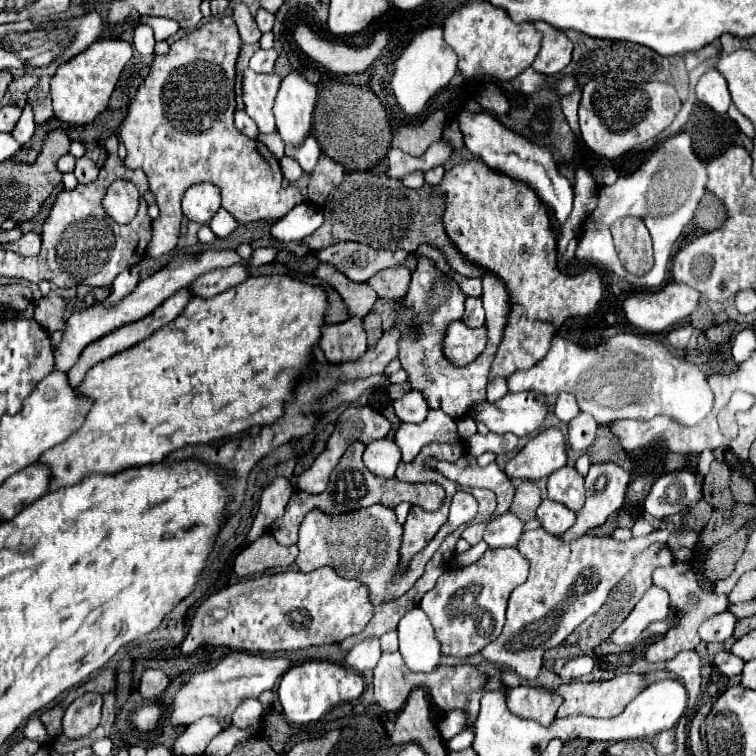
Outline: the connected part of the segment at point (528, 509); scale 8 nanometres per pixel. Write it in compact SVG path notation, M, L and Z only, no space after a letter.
M523 481L517 487L511 511L521 517L521 521L531 521L535 519L535 509L541 503L541 491L533 481Z

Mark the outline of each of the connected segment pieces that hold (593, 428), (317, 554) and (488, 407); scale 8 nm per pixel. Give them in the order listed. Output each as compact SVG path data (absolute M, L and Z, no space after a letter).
M579 413L573 421L569 421L569 435L567 441L573 447L573 451L585 451L597 433L599 423L589 413Z
M371 505L365 509L359 509L355 513L345 515L325 515L319 509L313 509L301 523L299 529L299 555L297 565L299 571L311 573L319 567L331 567L345 579L357 579L365 583L371 591L371 603L381 605L385 601L397 599L403 593L415 585L415 581L423 575L427 561L433 557L435 549L441 545L441 541L457 529L457 525L463 525L465 519L469 521L473 517L473 511L467 505L455 507L455 521L449 519L439 533L429 541L427 547L423 547L411 561L407 571L399 569L399 549L401 549L401 537L403 537L403 525L397 521L395 511L385 505Z
M507 393L497 403L483 401L473 407L471 417L483 421L489 431L515 433L519 437L539 431L549 413L547 397L541 393Z

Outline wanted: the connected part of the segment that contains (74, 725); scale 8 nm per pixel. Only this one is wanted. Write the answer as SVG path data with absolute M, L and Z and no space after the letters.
M85 693L75 699L63 717L63 733L71 739L81 739L89 735L101 721L103 697L99 693Z

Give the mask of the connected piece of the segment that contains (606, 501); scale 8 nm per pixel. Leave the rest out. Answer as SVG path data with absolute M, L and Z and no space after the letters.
M615 463L591 465L585 477L585 505L577 513L577 523L561 535L561 539L573 541L583 537L589 529L603 525L615 511L621 509L629 481L629 473Z

